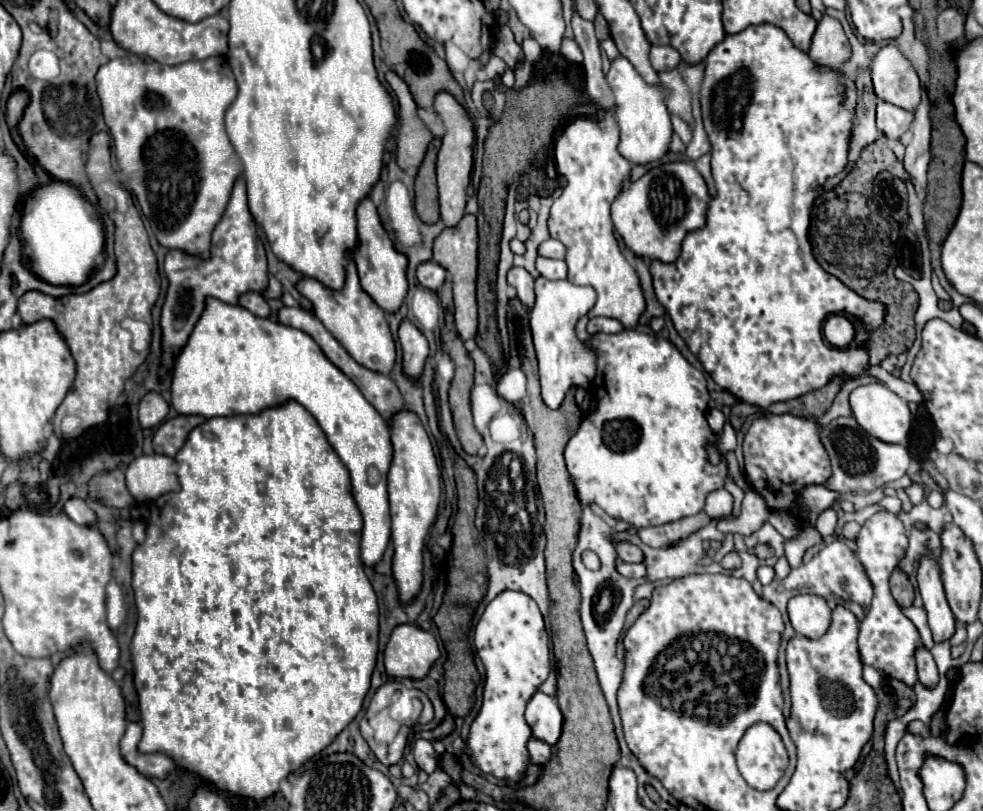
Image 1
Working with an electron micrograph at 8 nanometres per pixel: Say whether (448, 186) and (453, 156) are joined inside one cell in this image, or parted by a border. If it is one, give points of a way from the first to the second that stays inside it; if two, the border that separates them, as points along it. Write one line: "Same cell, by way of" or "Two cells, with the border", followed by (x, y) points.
Same cell, by way of (448, 171)

